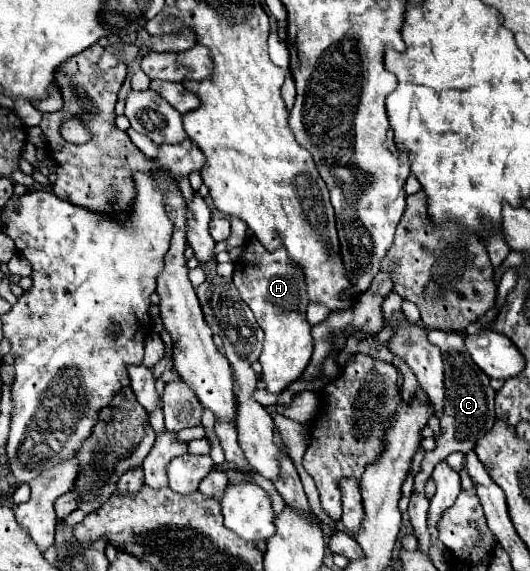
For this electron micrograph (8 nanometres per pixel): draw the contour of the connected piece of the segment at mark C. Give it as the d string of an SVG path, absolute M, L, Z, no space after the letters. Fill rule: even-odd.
M431 331L427 333L429 341L433 345L437 345L441 349L443 355L443 363L445 363L445 403L443 403L443 413L439 417L439 425L441 431L435 437L437 447L433 451L425 451L425 457L421 461L421 471L415 475L415 483L413 483L413 493L411 493L411 503L409 503L409 521L415 529L415 535L419 539L419 547L423 553L429 551L429 531L427 531L427 509L429 509L429 499L425 497L425 483L433 473L433 467L437 461L445 459L449 453L453 451L469 451L475 447L475 441L485 435L495 421L495 407L493 407L493 399L495 399L495 391L489 385L489 377L473 363L473 359L469 357L463 339L465 333L447 333L447 331Z

